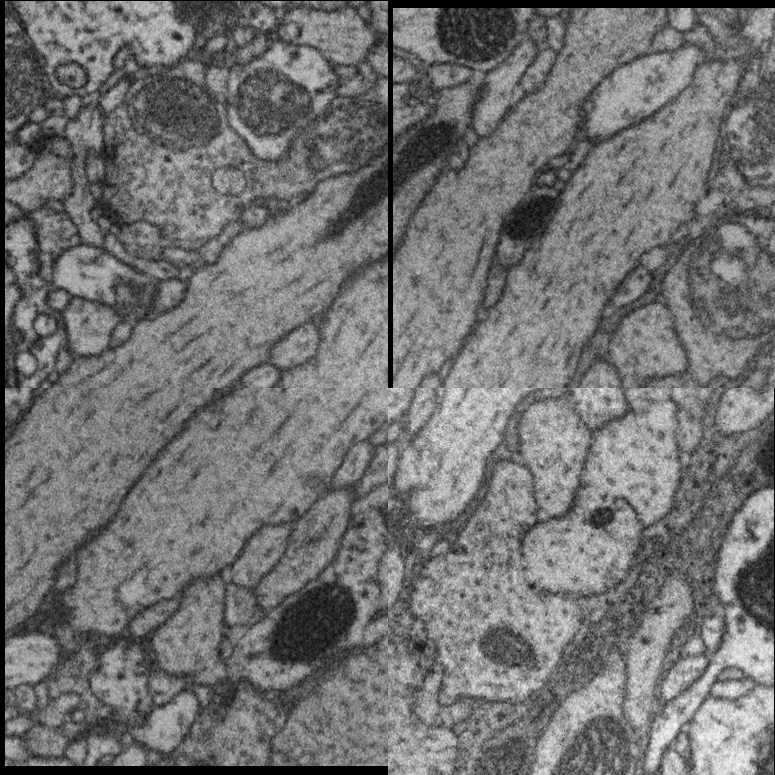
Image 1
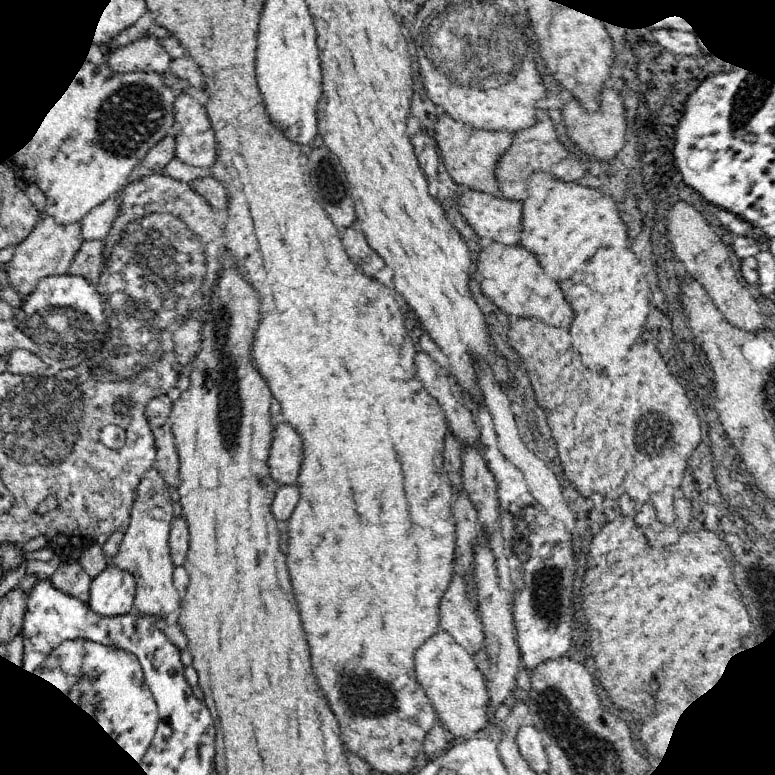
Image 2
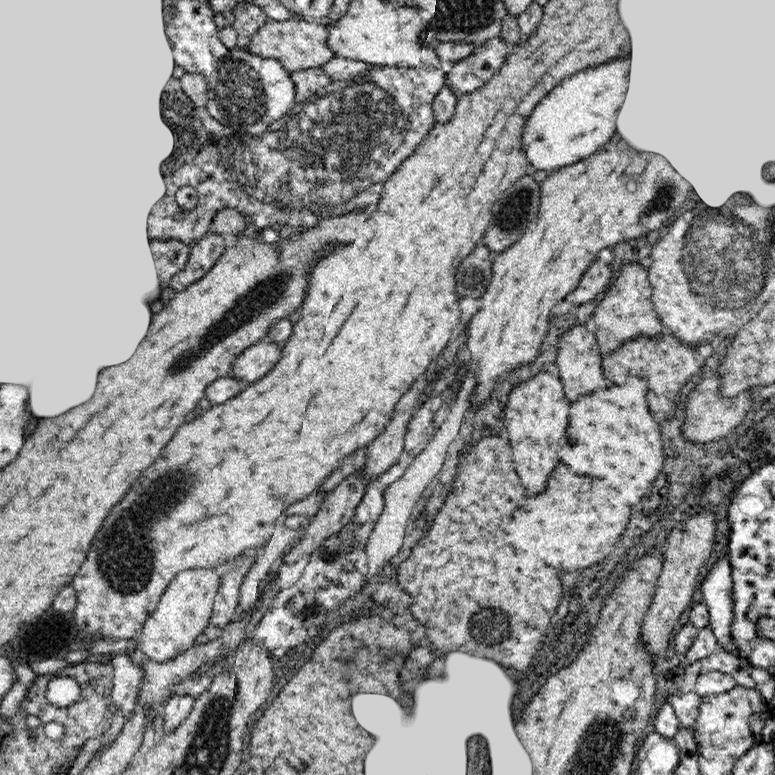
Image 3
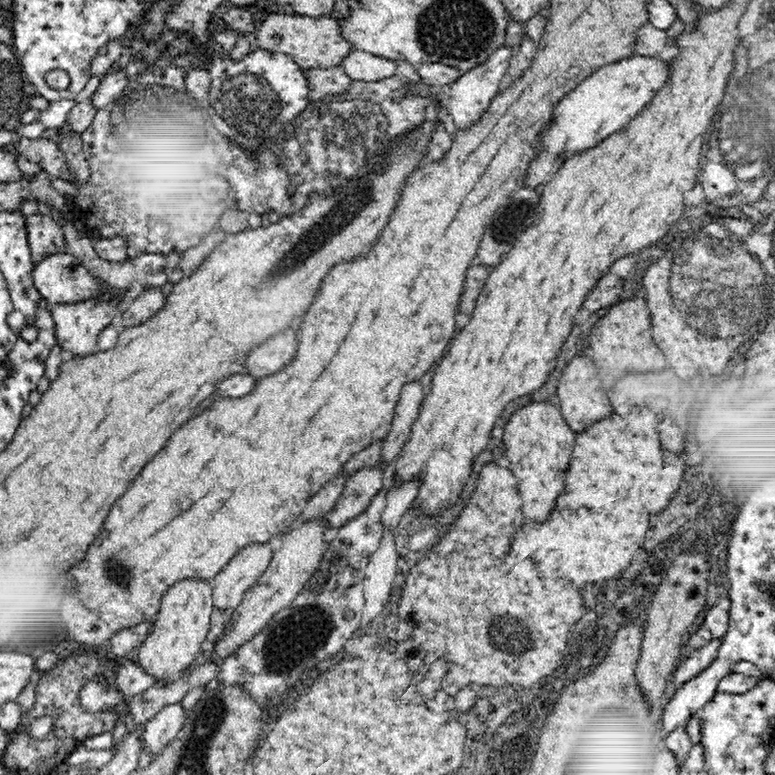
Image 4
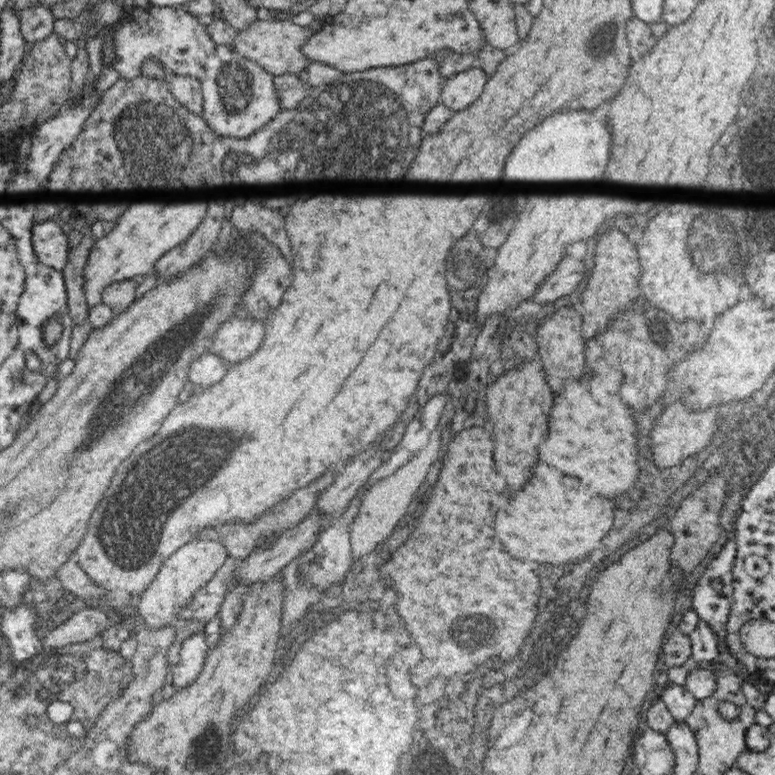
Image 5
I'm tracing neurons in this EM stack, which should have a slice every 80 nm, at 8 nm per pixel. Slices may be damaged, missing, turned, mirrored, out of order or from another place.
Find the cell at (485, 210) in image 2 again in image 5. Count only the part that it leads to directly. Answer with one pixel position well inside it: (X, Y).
(560, 341)

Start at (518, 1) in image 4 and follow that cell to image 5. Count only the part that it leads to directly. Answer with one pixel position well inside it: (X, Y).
(500, 29)

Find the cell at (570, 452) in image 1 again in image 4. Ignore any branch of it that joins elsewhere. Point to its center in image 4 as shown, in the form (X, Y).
(539, 445)

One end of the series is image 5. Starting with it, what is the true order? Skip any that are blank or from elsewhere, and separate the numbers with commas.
5, 3, 2, 4, 1

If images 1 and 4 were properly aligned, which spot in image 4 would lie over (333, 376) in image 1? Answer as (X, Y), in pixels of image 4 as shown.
(319, 384)

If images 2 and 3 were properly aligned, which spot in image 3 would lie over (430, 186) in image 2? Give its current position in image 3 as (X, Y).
(577, 298)

